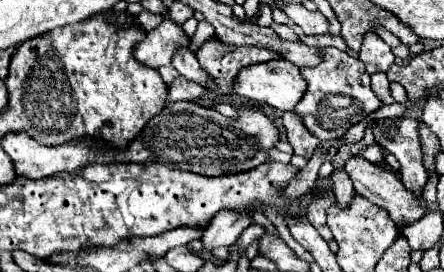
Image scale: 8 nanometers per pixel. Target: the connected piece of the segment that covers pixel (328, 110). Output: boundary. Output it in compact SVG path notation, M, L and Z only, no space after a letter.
M318 47L318 51L322 57L318 65L300 67L300 75L308 87L294 111L302 117L304 125L324 141L342 137L350 127L380 109L384 103L374 95L370 87L370 75L366 73L366 67L360 59L354 59L336 47Z

